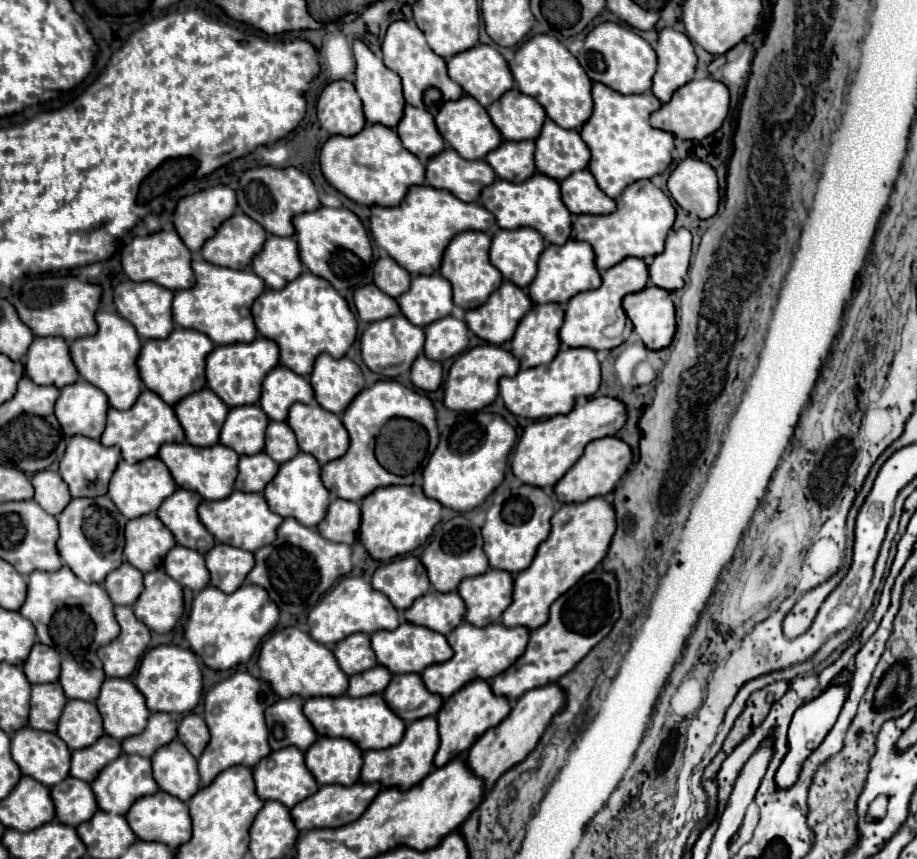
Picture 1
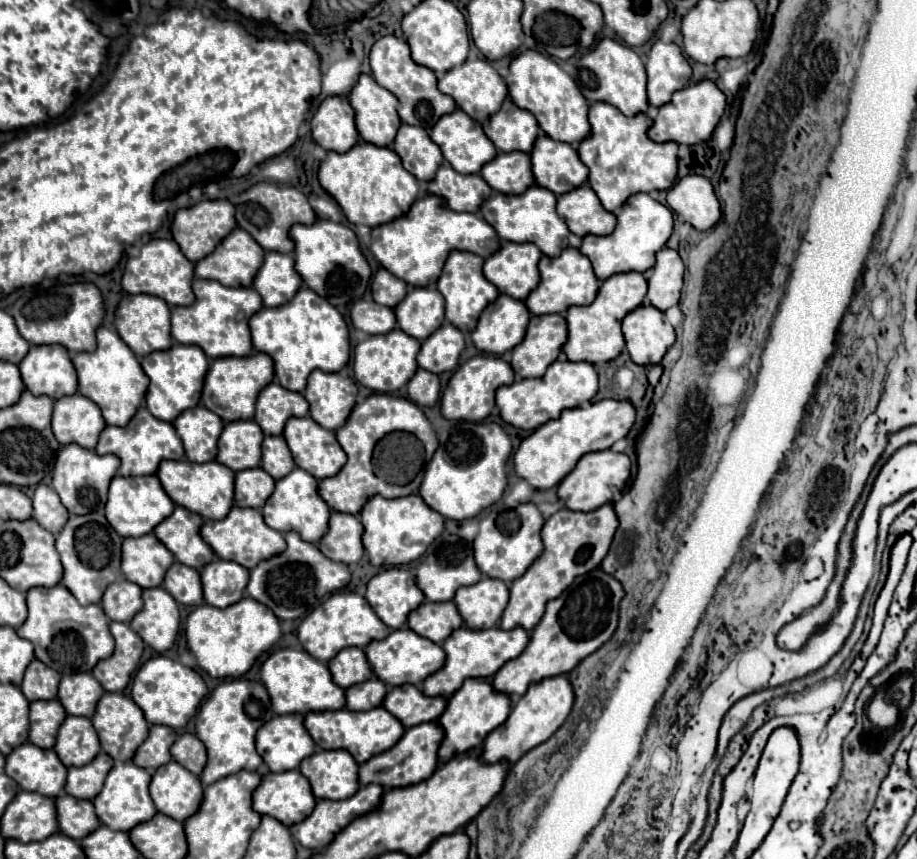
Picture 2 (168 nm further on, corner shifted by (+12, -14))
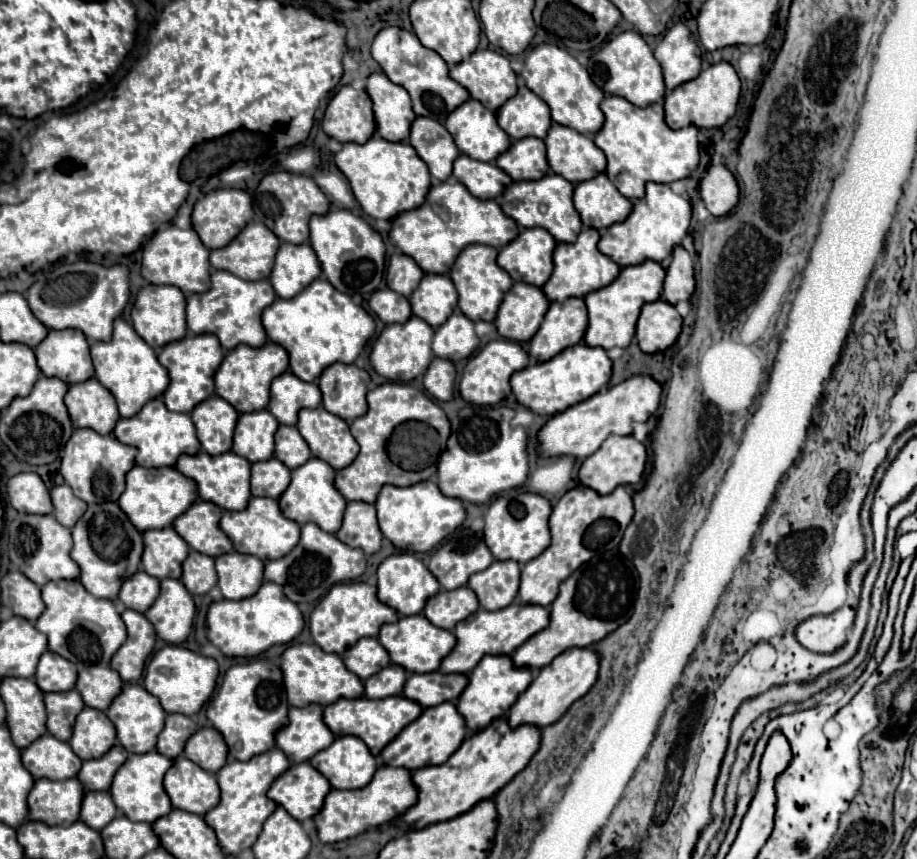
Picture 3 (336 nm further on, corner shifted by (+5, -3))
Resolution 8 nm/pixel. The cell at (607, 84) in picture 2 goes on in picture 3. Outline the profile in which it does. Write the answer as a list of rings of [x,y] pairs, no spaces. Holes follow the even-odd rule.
[[[636,30],[622,32],[614,36],[600,52],[592,56],[590,76],[596,86],[600,86],[604,92],[622,96],[634,106],[650,106],[656,102],[664,102],[664,78],[662,68],[658,60],[654,60],[654,54],[650,46],[644,42],[644,38]]]

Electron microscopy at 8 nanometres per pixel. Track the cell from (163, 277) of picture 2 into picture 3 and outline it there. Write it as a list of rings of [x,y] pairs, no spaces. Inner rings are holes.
[[[170,226],[158,230],[150,244],[144,248],[142,258],[142,276],[152,284],[170,284],[180,288],[184,294],[206,292],[210,288],[210,250],[202,244],[196,230],[182,230],[178,226]]]

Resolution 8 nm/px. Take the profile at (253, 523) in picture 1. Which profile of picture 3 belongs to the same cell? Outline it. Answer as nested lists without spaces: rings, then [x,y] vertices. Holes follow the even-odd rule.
[[[252,498],[248,508],[242,512],[224,512],[220,520],[220,528],[232,538],[234,548],[242,554],[258,556],[262,562],[270,562],[276,558],[286,556],[300,540],[300,524],[288,520],[274,498]]]

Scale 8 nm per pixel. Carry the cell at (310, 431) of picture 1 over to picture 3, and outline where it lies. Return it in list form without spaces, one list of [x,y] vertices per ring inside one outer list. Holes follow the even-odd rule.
[[[322,406],[300,410],[296,428],[308,442],[312,456],[326,460],[334,470],[342,470],[358,456],[358,442],[348,430],[346,420],[330,414]]]

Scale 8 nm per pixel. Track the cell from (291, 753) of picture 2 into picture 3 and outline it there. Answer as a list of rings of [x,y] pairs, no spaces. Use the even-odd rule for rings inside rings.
[[[320,704],[290,708],[288,718],[290,724],[276,734],[276,746],[284,750],[284,754],[292,764],[310,760],[314,752],[328,748],[336,738],[322,720]]]

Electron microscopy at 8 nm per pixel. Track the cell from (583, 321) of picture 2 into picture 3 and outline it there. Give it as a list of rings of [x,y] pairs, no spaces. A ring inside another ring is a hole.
[[[648,260],[644,264],[638,264],[638,266],[622,268],[620,276],[612,284],[590,292],[584,298],[586,308],[588,308],[588,318],[590,318],[584,342],[588,346],[600,346],[604,350],[610,350],[614,346],[626,348],[634,336],[636,320],[640,316],[640,308],[644,304],[656,302],[660,298],[664,276],[666,276],[666,270],[658,262]]]

